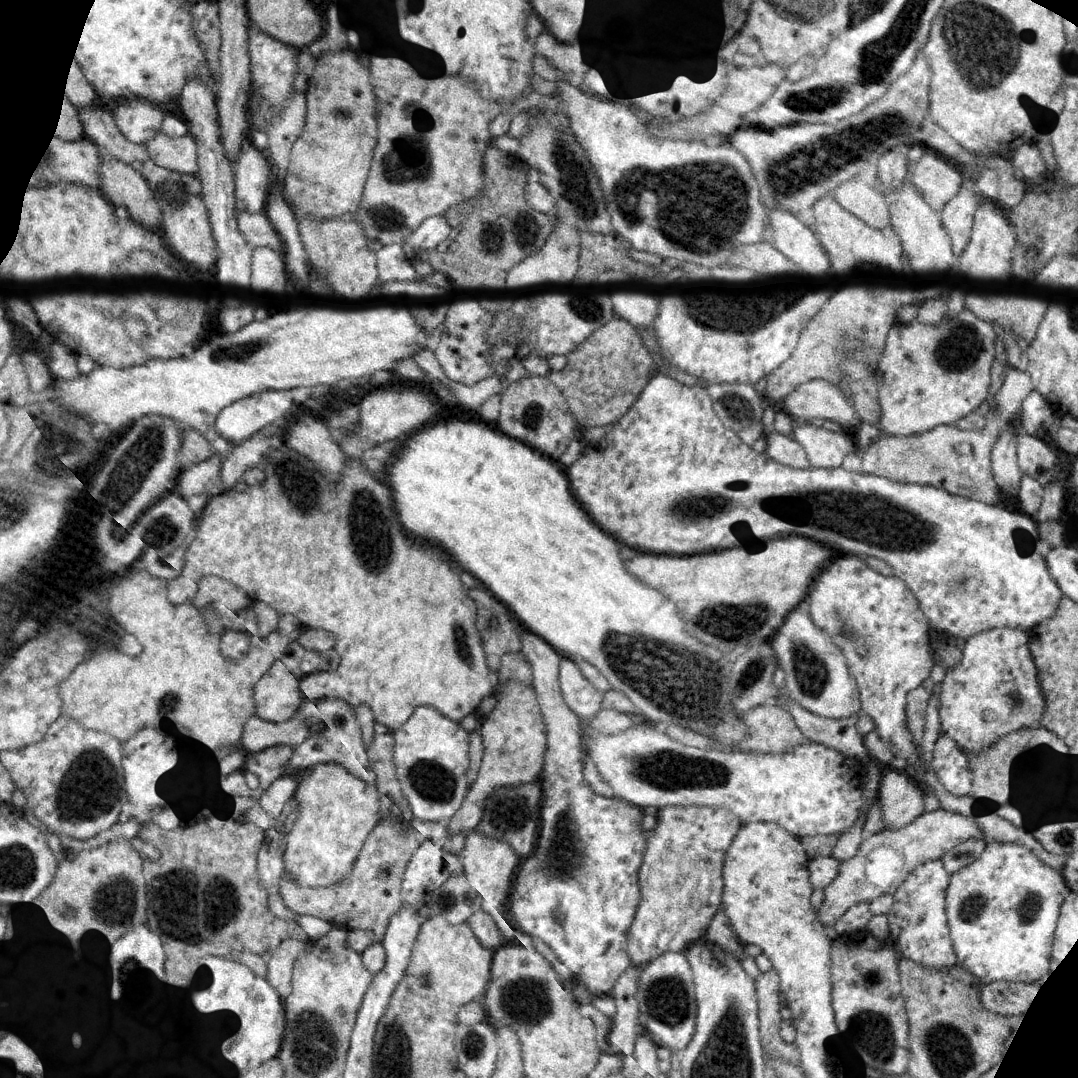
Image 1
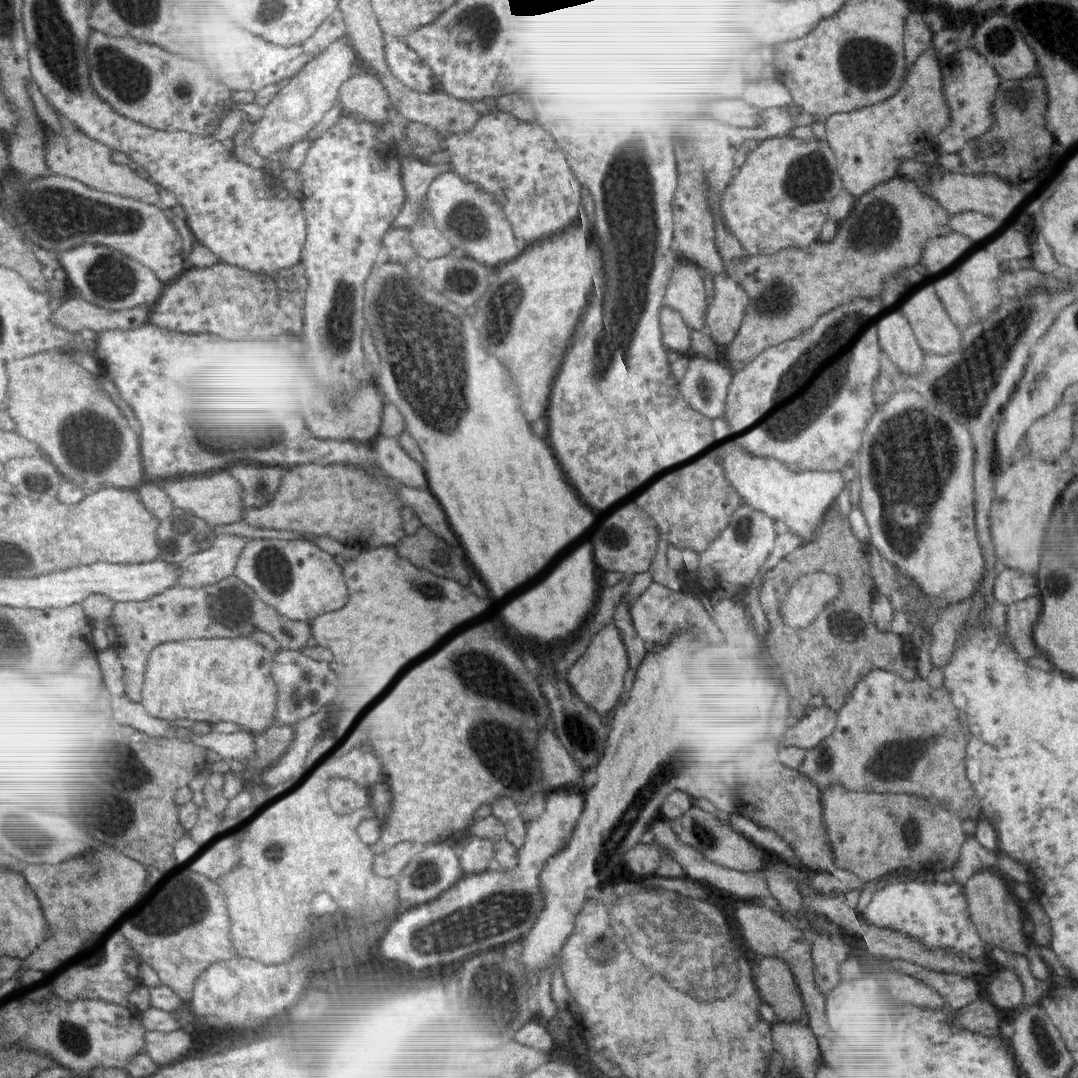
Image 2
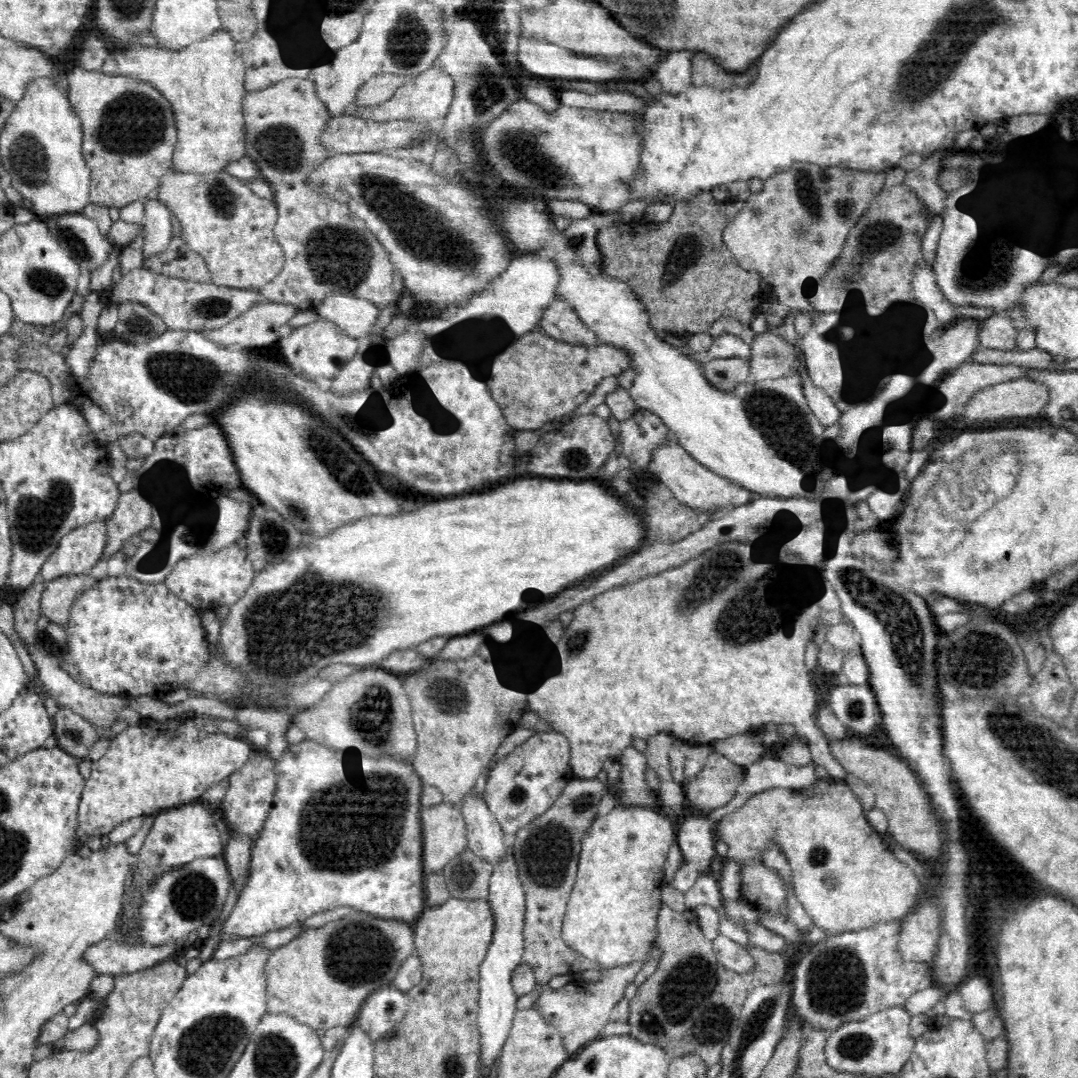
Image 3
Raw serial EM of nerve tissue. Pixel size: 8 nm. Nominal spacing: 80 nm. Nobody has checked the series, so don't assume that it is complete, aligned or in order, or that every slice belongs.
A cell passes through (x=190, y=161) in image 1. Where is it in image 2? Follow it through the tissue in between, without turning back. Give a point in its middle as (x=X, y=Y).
(x=827, y=952)

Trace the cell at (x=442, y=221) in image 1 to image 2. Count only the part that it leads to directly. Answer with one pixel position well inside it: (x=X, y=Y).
(x=663, y=736)

